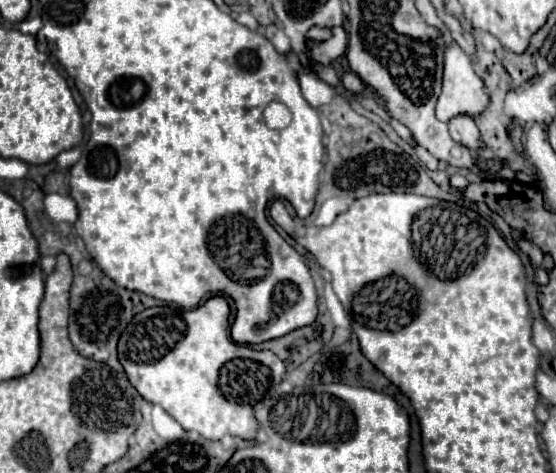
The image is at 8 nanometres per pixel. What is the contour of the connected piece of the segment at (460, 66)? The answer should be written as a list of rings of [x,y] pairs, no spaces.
[[[450,43],[444,51],[442,93],[436,105],[438,119],[448,123],[450,117],[456,117],[458,113],[474,117],[486,109],[488,101],[484,83],[474,73],[470,57],[456,43]]]

